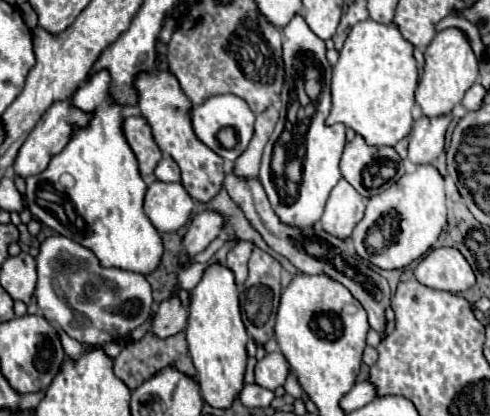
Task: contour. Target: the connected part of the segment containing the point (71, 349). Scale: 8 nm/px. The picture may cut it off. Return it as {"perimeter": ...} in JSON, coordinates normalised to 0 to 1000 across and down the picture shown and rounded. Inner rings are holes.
{"perimeter":[[[122,796],[118,805],[122,805],[122,825],[127,825],[135,853],[147,858],[147,863],[163,858],[163,849],[167,849],[167,829],[163,829],[155,815],[147,815],[139,800],[131,800],[131,796]]]}

